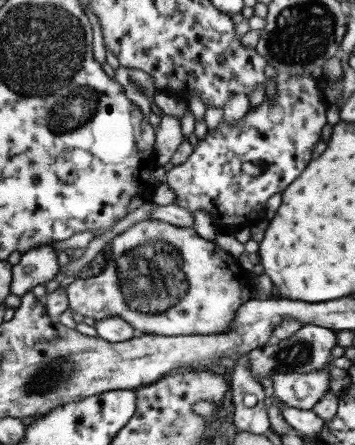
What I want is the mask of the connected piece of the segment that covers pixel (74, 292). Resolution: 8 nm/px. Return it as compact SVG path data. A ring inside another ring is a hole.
M146 219L146 222L141 222L140 224L132 225L130 230L126 230L124 234L116 236L114 238L114 254L124 254L121 257L111 258L107 267L102 271L102 274L98 278L88 278L88 280L75 280L72 282L66 290L68 290L68 296L70 296L70 308L76 312L76 314L81 314L82 316L88 316L94 320L104 320L111 316L124 317L126 322L132 323L134 328L137 328L139 334L159 334L164 336L180 336L180 335L195 335L195 334L224 334L229 331L229 326L234 320L236 313L238 312L240 306L250 299L256 298L255 295L255 280L256 278L252 276L251 270L246 270L242 266L242 262L238 260L238 257L232 256L230 252L222 250L216 241L206 240L201 238L196 234L196 230L193 227L181 227L170 222L164 222L163 220L150 220Z

